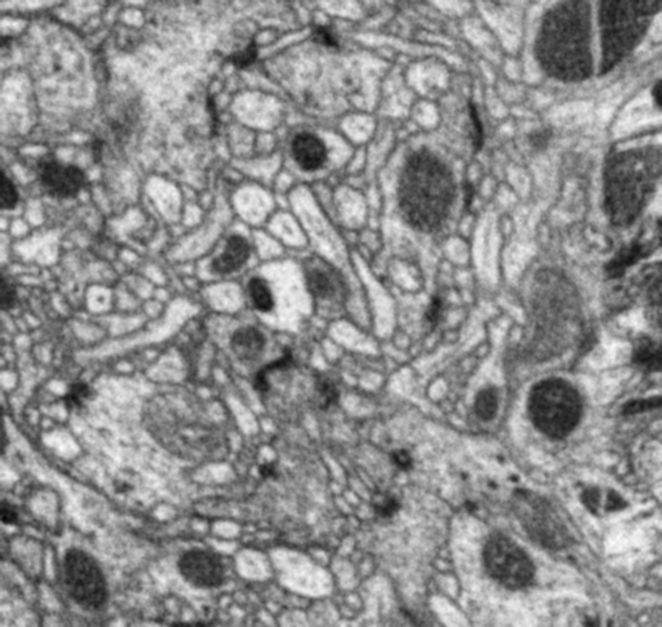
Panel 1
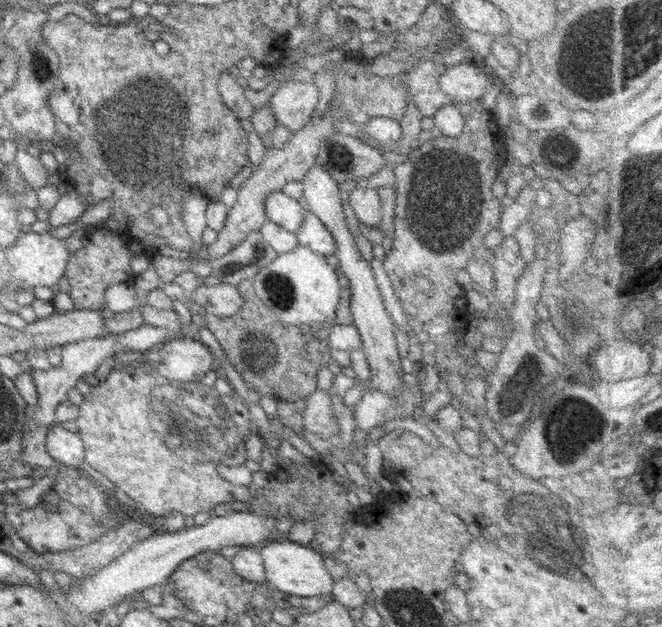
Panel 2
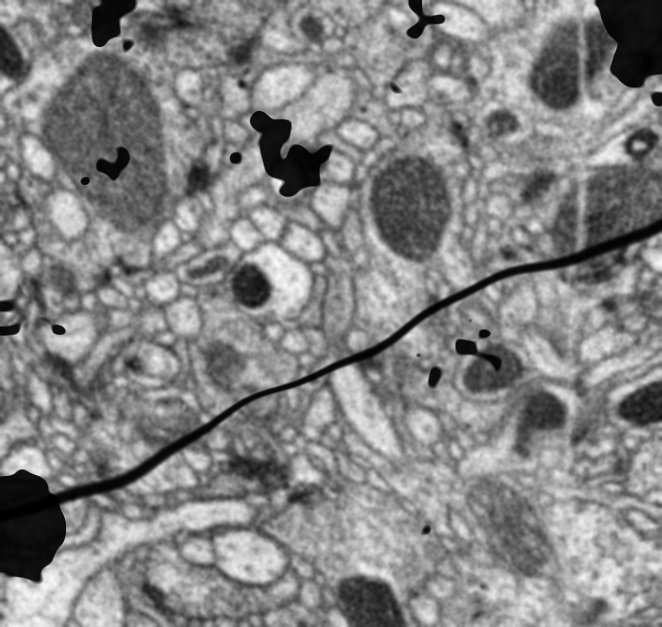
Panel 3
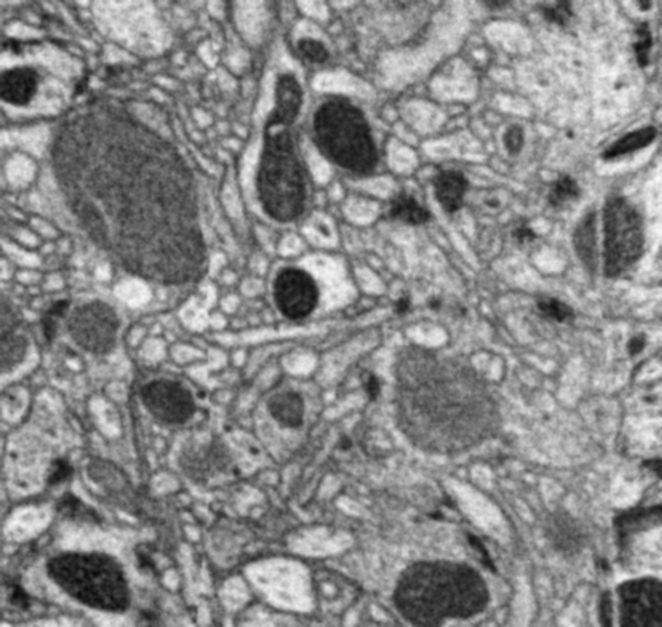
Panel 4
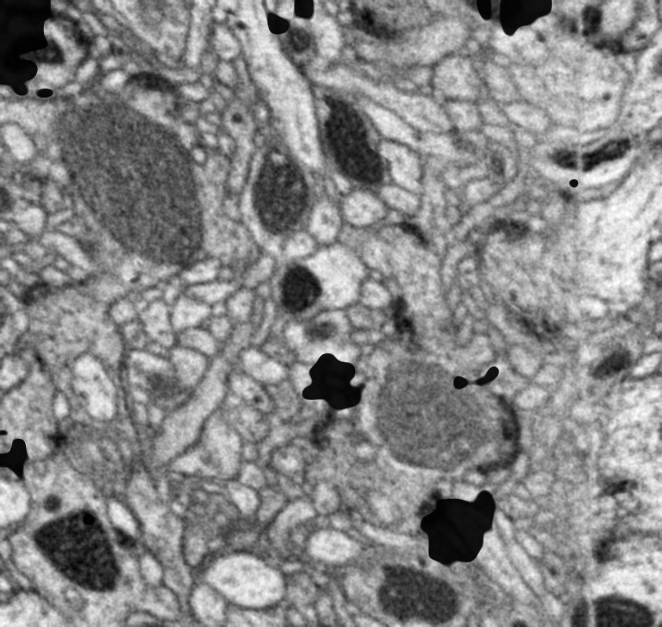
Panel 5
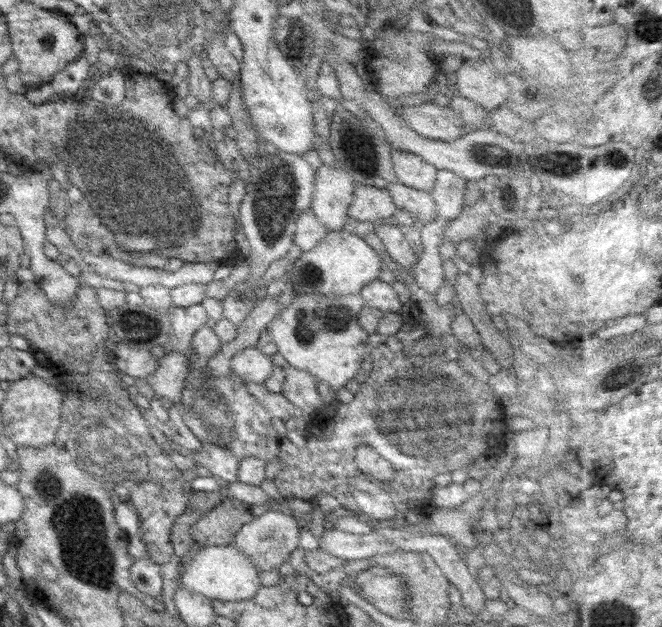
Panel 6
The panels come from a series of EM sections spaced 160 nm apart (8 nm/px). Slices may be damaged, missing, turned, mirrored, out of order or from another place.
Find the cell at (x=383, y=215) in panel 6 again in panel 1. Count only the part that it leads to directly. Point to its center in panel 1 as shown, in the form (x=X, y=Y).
(x=351, y=206)

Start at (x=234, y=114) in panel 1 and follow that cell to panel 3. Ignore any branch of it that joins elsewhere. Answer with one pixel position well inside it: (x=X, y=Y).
(x=281, y=84)

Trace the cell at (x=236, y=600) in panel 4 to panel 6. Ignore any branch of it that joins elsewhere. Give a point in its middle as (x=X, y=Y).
(x=195, y=611)

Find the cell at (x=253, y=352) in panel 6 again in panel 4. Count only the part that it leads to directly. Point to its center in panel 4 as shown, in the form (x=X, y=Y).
(x=300, y=363)

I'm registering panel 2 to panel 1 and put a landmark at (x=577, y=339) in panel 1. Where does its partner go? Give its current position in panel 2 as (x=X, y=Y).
(x=588, y=351)

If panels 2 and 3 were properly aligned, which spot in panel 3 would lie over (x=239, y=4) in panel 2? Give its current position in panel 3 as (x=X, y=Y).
(x=202, y=3)

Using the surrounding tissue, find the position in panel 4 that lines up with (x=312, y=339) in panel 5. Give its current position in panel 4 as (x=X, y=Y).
(x=323, y=336)

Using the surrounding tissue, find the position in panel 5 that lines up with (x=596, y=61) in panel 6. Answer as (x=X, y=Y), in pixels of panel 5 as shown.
(x=590, y=55)

